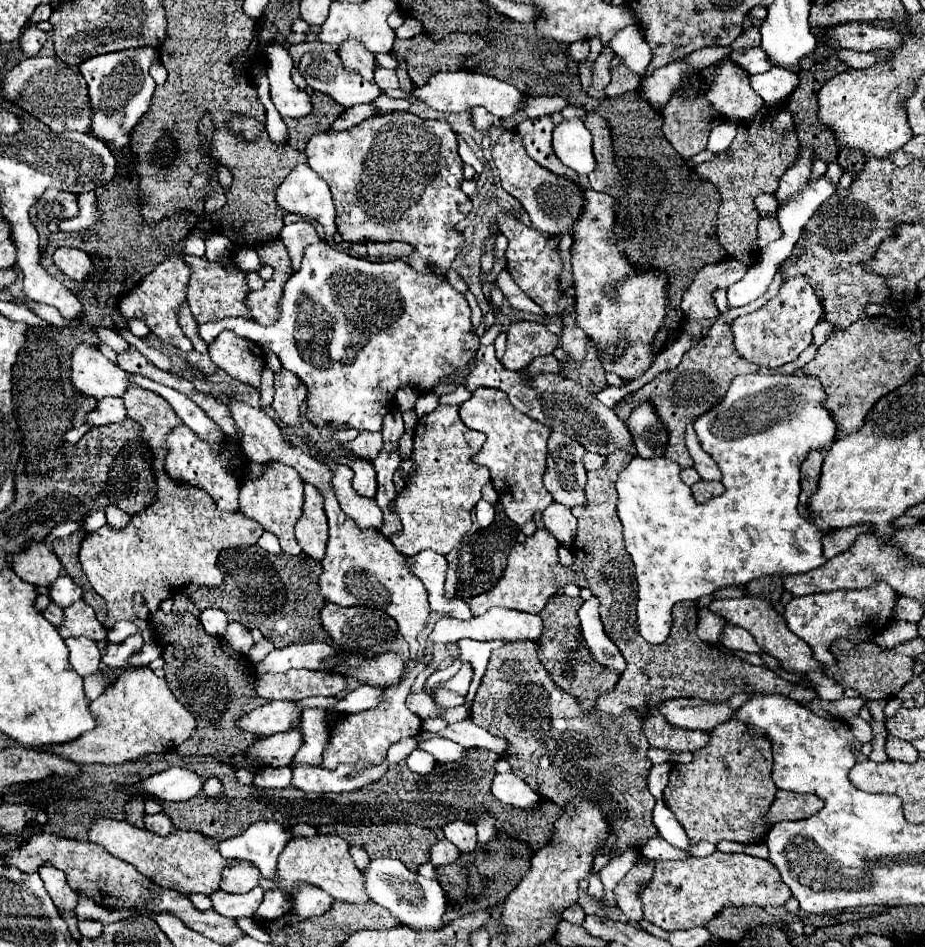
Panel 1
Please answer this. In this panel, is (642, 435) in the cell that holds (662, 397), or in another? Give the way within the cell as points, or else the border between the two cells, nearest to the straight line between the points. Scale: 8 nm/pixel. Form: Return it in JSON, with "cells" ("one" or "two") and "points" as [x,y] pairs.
{"cells":"two","points":[[625,423],[629,419],[629,415],[631,415],[632,408],[645,401],[653,402],[669,434],[665,457]]}

